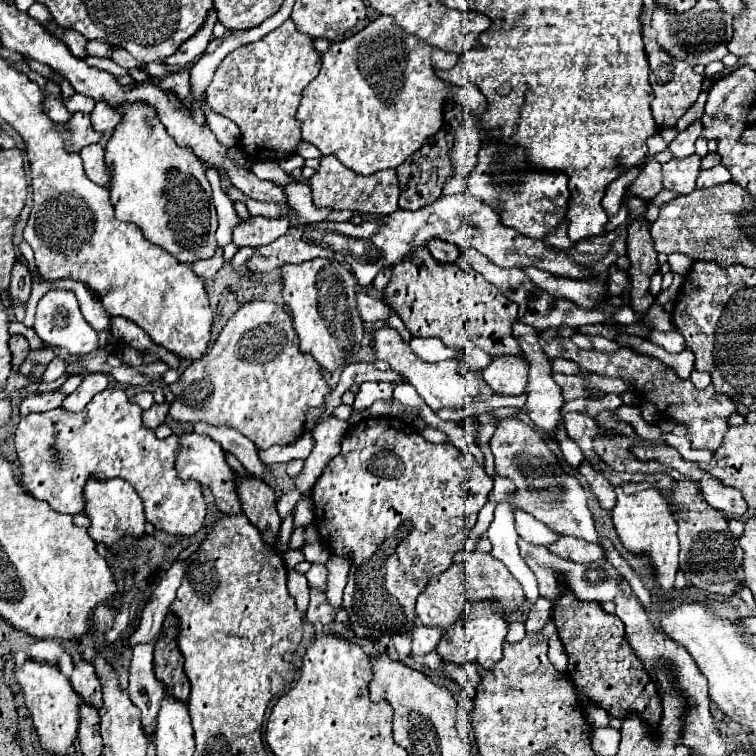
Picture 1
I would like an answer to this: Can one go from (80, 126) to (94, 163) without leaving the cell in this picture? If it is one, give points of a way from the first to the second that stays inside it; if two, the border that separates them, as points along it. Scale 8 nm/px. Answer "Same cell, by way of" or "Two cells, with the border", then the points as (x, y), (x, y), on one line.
Two cells, with the border (80, 154), (80, 152), (89, 145), (103, 143)

